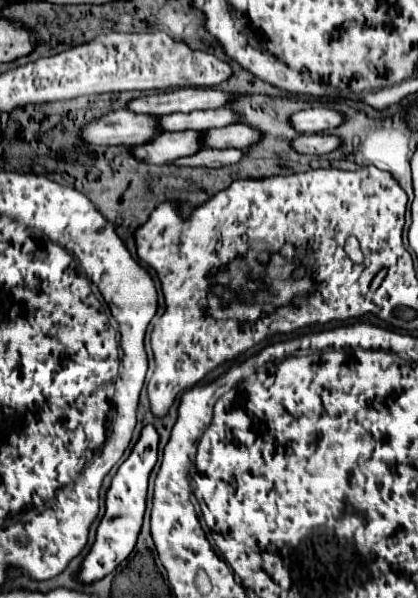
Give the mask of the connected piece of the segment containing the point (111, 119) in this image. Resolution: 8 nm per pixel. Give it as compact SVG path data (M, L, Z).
M129 109L111 111L83 127L83 139L97 145L145 145L159 133L157 115L137 115Z

